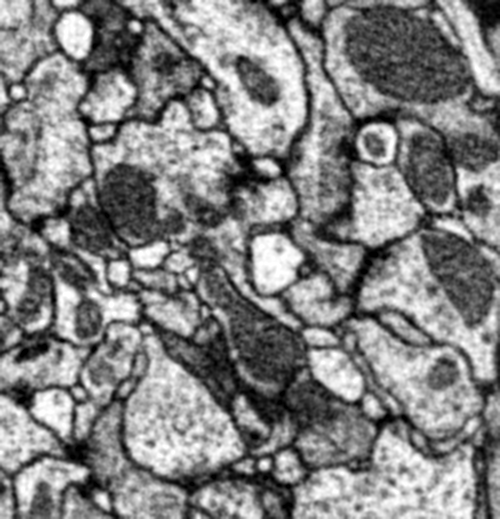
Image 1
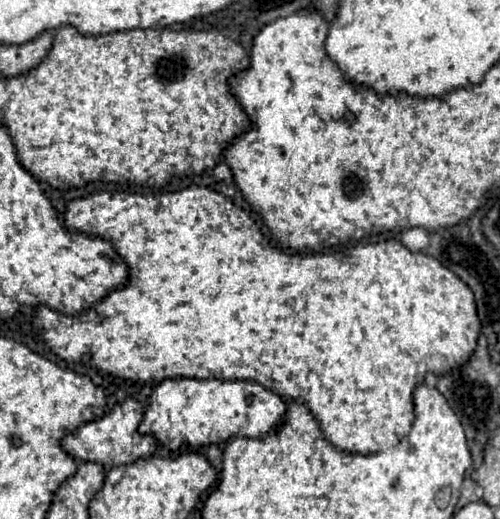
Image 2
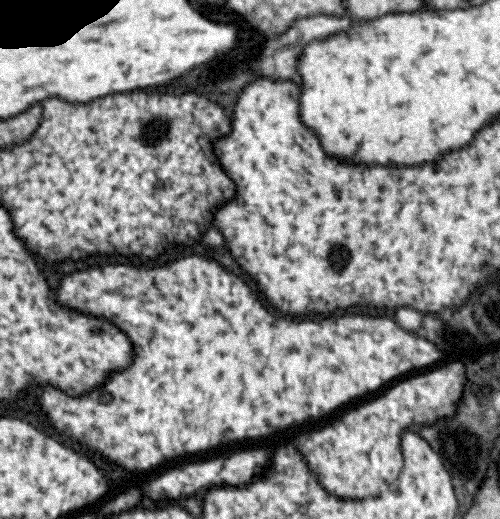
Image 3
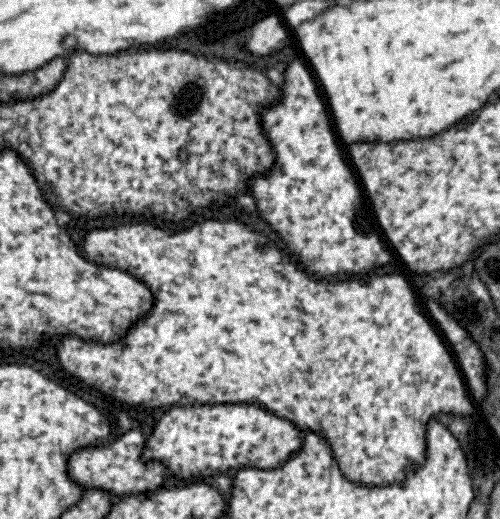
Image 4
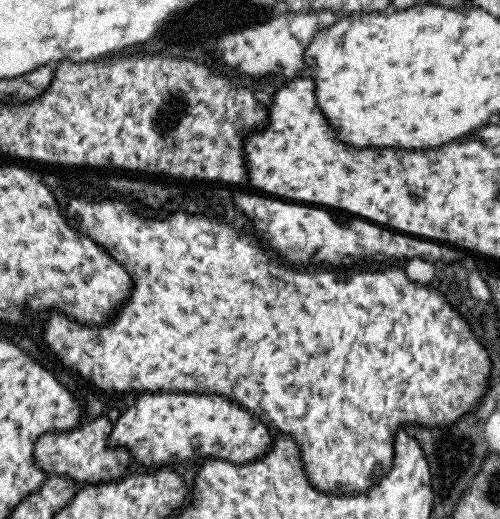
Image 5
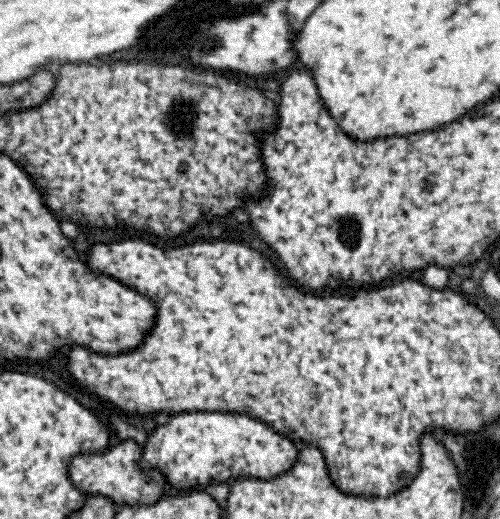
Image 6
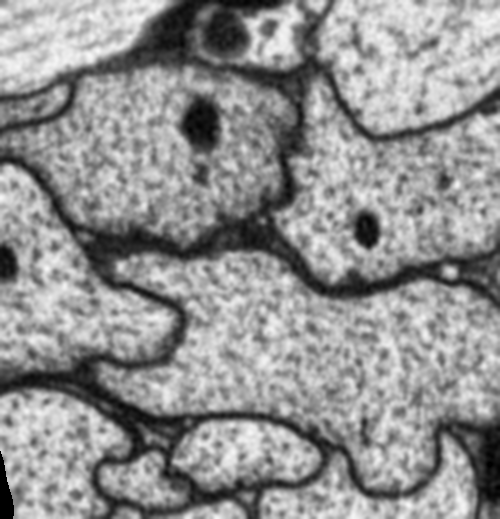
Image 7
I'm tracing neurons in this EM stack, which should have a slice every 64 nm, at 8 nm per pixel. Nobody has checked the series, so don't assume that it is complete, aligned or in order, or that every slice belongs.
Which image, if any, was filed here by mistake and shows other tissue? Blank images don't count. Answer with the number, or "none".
1

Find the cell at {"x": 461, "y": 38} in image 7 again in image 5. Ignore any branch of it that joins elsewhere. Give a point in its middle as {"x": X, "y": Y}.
{"x": 408, "y": 83}

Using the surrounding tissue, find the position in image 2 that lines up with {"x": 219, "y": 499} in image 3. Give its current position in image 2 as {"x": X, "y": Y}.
{"x": 241, "y": 452}

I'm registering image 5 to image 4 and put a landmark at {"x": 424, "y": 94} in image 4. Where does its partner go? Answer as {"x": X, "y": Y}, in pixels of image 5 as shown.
{"x": 429, "y": 110}

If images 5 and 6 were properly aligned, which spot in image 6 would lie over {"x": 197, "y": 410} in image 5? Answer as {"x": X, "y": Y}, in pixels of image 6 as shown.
{"x": 221, "y": 428}

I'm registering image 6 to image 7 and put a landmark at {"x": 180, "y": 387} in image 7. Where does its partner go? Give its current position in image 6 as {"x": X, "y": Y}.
{"x": 156, "y": 383}

